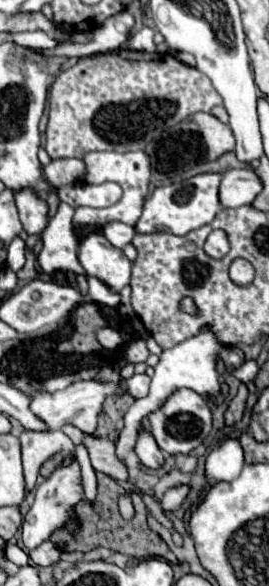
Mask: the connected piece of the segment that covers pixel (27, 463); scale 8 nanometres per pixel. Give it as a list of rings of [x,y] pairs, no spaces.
[[[24,430],[20,434],[22,442],[22,462],[24,462],[24,476],[26,476],[26,494],[34,490],[36,478],[40,476],[40,466],[62,450],[74,450],[72,440],[60,430],[48,432],[30,432]]]

